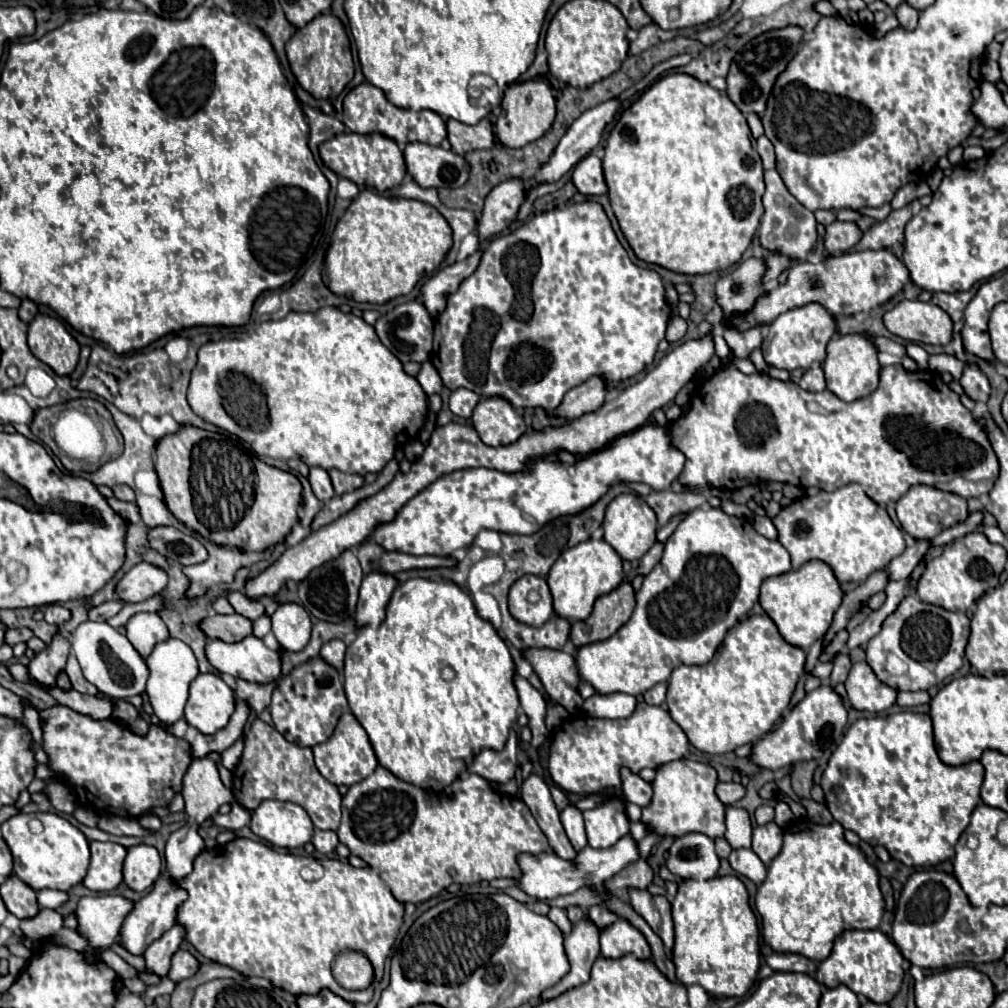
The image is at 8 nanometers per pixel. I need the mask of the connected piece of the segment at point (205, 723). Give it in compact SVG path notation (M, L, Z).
M199 674L191 682L185 706L185 720L189 726L211 736L227 726L233 710L233 690L217 674Z

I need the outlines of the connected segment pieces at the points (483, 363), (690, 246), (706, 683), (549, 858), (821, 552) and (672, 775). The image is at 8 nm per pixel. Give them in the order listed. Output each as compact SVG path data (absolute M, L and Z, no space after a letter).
M583 200L583 202L575 202L563 208L553 208L549 212L543 212L531 218L529 222L525 222L523 226L519 226L517 230L509 232L507 236L491 240L491 244L487 246L481 258L479 268L467 280L461 282L459 290L447 298L447 308L435 318L435 346L433 346L431 362L449 390L467 388L485 398L503 396L515 408L537 408L539 406L545 410L555 410L571 388L583 384L591 376L599 376L605 382L605 388L611 390L611 388L617 388L623 380L643 372L649 364L653 364L657 346L665 338L669 320L671 320L671 306L665 298L665 284L661 276L655 270L639 268L637 264L633 264L625 248L621 246L617 234L613 232L611 220L605 214L603 206L593 200Z
M675 72L675 74L663 76L647 92L643 92L637 102L633 102L629 108L625 108L619 114L619 120L615 122L615 126L613 126L613 130L609 132L609 138L607 138L605 156L603 156L603 172L605 172L607 186L609 186L611 208L617 216L617 222L619 222L627 242L631 244L633 252L637 254L637 258L641 258L645 262L651 262L651 264L659 264L659 266L669 268L673 272L707 274L707 272L713 272L713 270L729 268L731 264L741 260L741 256L747 250L747 246L751 244L751 240L755 236L755 230L759 226L759 220L763 216L763 204L761 204L761 196L765 192L763 168L761 168L761 158L759 158L759 154L753 146L753 136L751 136L751 130L747 126L745 116L729 100L727 94L711 88L707 82L701 82L701 80L697 80L695 76L689 76L689 74Z
M753 614L727 632L725 640L721 642L711 662L693 668L681 664L671 672L667 688L669 714L687 734L689 742L701 752L709 754L733 752L743 744L751 744L763 738L773 728L773 724L787 710L797 680L803 674L803 668L805 668L805 650L783 640L775 622L767 614Z
M627 834L615 848L607 850L595 850L591 846L585 846L577 852L575 860L563 860L557 854L543 854L543 856L519 856L519 866L523 868L523 876L519 878L519 888L525 890L529 896L539 900L551 900L563 894L573 894L583 886L595 886L599 888L603 880L609 880L629 862L637 860L637 844L633 842L631 834Z
M859 484L797 498L773 518L773 524L779 532L779 542L791 554L793 568L817 558L833 568L839 582L859 584L905 550L903 532L893 524L887 510L877 506Z
M675 760L671 764L663 764L657 768L657 776L651 782L653 798L651 804L643 808L641 822L649 832L659 838L665 836L685 836L689 832L701 832L711 838L719 838L725 832L725 806L715 794L717 786L717 770L709 764L695 760Z

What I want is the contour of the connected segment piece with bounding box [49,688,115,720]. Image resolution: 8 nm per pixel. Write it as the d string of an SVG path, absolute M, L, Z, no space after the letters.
M53 688L49 694L53 698L57 698L63 706L67 706L67 708L71 708L83 716L89 716L91 720L109 720L113 710L115 710L115 702L111 698L87 696L87 694L75 692L75 690L63 692L59 688Z

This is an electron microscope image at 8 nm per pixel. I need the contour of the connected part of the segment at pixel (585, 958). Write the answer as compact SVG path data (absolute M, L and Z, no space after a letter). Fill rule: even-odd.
M583 916L583 920L565 938L565 952L569 956L571 970L559 984L555 984L551 990L545 990L541 994L543 1000L551 996L559 996L567 988L575 988L589 980L591 966L599 956L599 928L595 926L595 922L589 920L589 916Z

